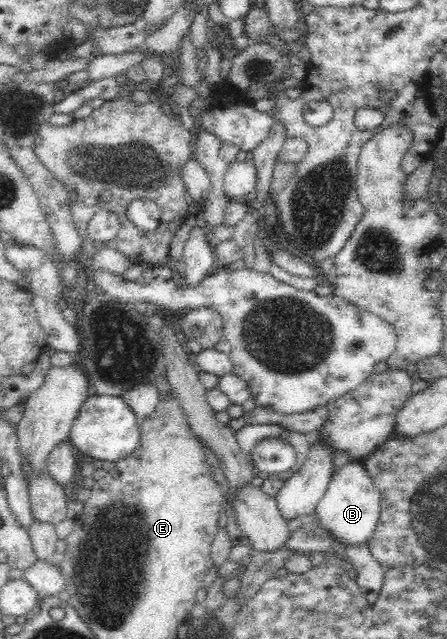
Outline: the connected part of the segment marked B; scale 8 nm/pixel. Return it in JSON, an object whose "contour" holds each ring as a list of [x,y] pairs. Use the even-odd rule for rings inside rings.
{"contour":[[[350,461],[341,467],[337,473],[332,473],[325,495],[319,500],[314,511],[319,524],[341,544],[360,546],[367,544],[373,539],[381,518],[381,496],[375,487],[373,480],[366,473],[364,463]]]}

